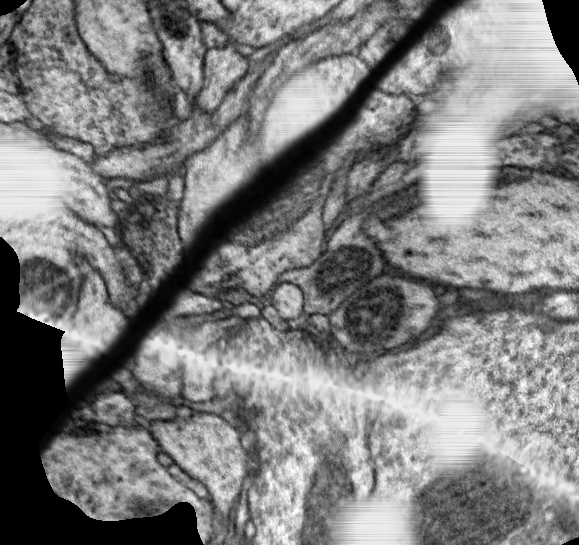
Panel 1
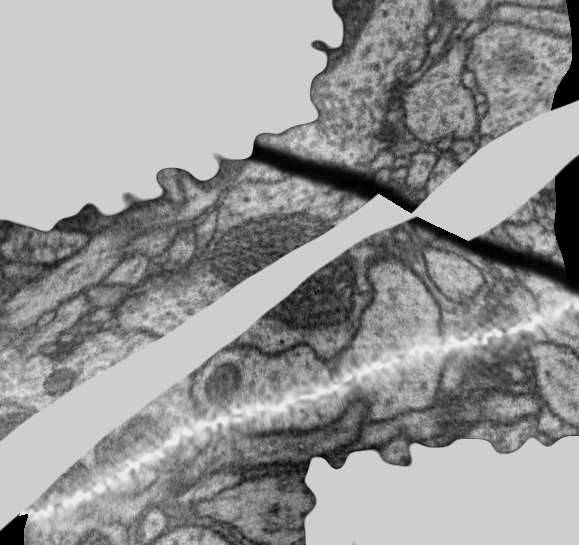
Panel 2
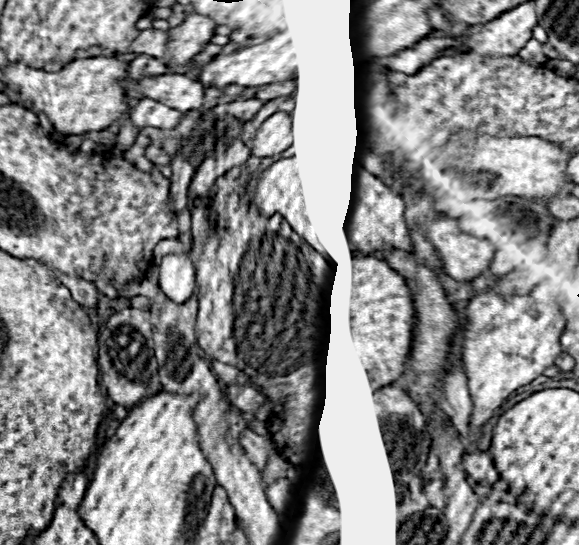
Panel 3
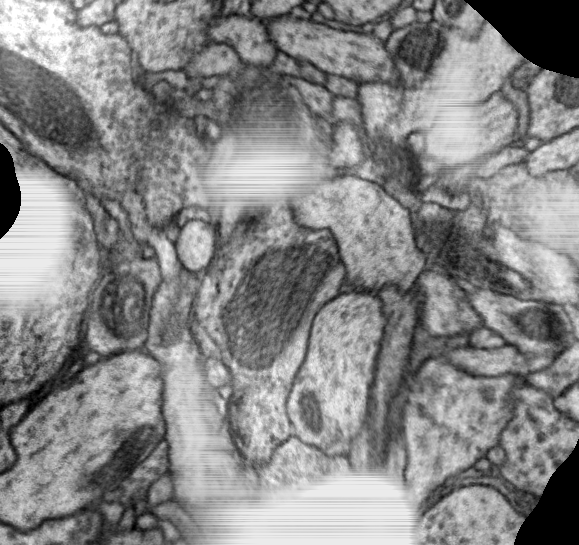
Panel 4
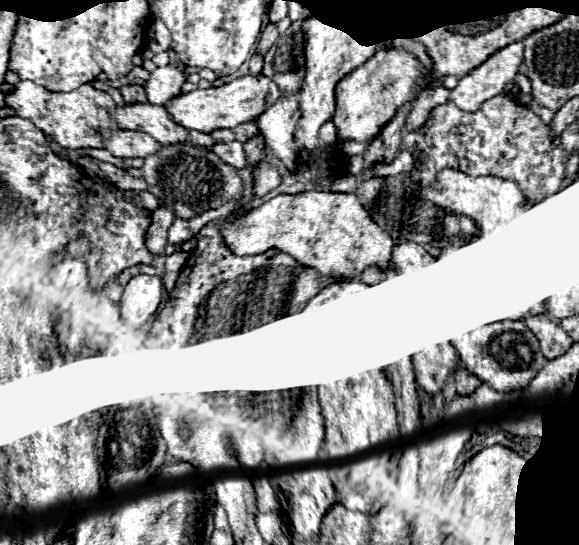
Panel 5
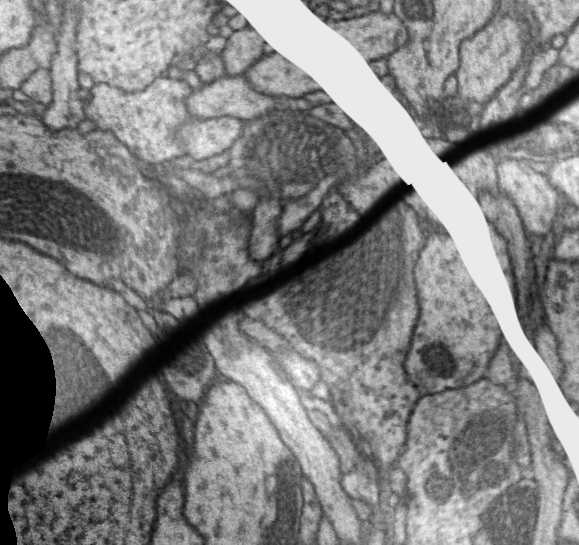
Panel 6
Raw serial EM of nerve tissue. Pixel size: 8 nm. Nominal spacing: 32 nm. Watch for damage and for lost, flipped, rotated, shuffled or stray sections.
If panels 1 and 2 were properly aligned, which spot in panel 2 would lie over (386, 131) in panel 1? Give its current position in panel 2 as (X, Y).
(156, 291)

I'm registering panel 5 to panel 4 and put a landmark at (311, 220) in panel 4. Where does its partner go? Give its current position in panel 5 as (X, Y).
(251, 246)

